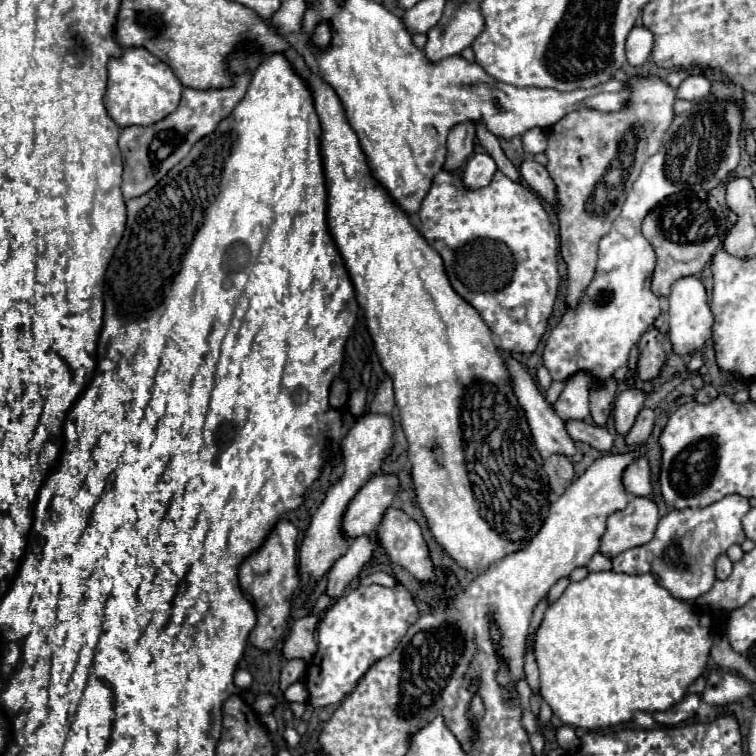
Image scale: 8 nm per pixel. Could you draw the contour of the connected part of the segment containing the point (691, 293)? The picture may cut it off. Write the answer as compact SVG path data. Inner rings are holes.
M697 275L679 279L679 283L671 287L671 295L669 295L669 339L673 351L679 355L701 351L705 341L711 339L711 325L713 325L713 315L707 303L707 291L703 281Z

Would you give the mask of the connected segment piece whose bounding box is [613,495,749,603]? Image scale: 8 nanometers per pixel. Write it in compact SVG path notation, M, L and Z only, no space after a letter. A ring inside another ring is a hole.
M727 495L703 509L681 509L661 517L655 537L639 547L627 549L613 557L613 571L643 575L653 573L657 583L669 589L671 595L693 603L705 595L715 583L715 559L729 549L729 545L743 543L745 533L741 527L743 515L749 511L749 501L741 495ZM699 535L699 537L693 537ZM703 535L707 535L703 539Z

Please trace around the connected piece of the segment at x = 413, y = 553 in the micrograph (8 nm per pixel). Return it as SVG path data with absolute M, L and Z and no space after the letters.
M389 507L377 527L377 539L391 563L407 569L419 581L433 579L433 563L427 559L421 527L405 511Z

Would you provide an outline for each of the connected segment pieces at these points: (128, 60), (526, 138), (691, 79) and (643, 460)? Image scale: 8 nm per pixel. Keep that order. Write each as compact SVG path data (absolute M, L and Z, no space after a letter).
M127 47L121 57L109 61L107 69L109 85L105 105L119 127L151 125L177 109L183 91L181 81L175 77L171 67L167 67L167 63L155 59L155 55L151 55L145 47Z
M529 129L523 135L523 151L527 155L535 155L535 153L543 153L547 147L547 131L545 129Z
M689 75L679 87L677 87L677 99L685 101L701 101L709 97L709 79L705 75Z
M637 457L623 475L627 493L647 497L651 493L651 465L647 457Z

